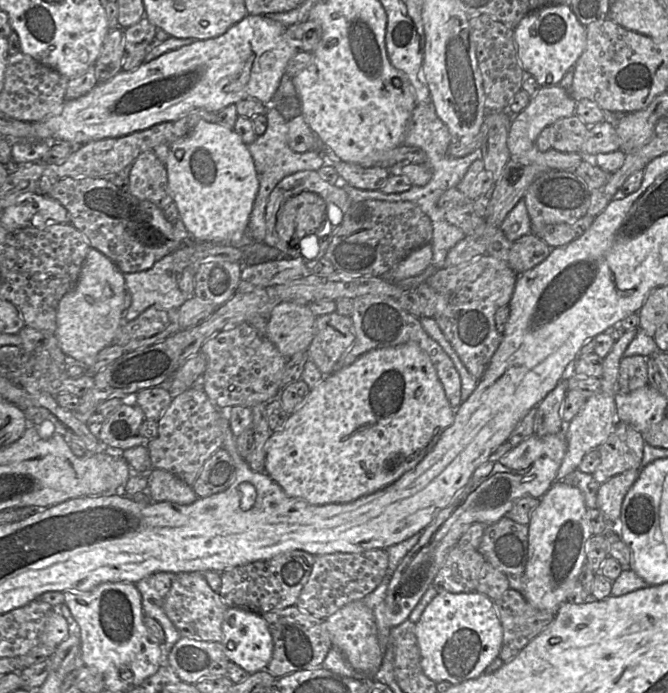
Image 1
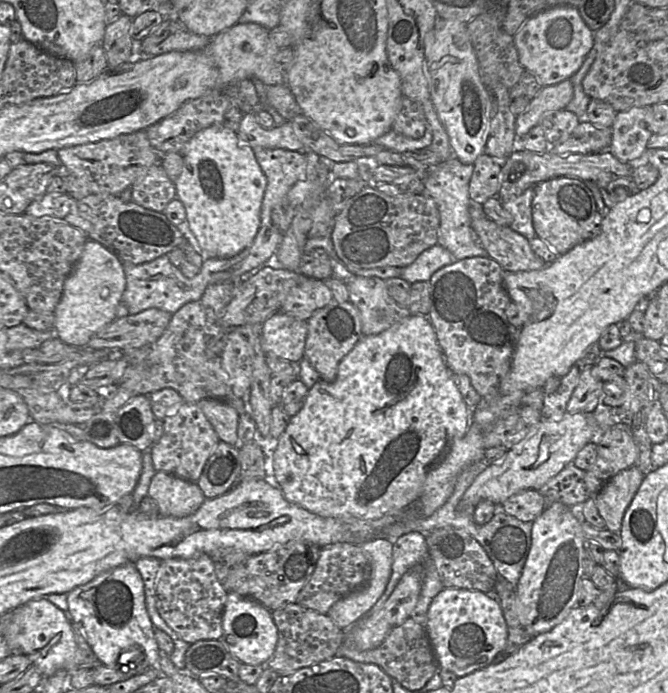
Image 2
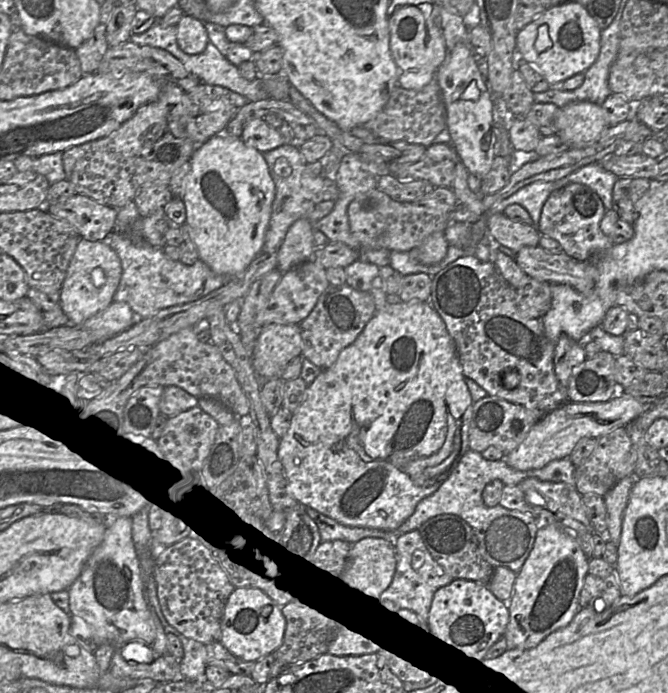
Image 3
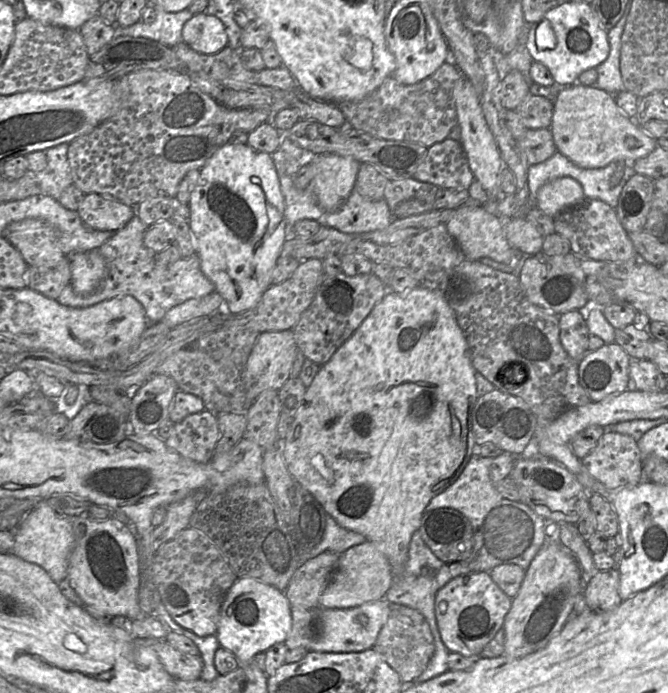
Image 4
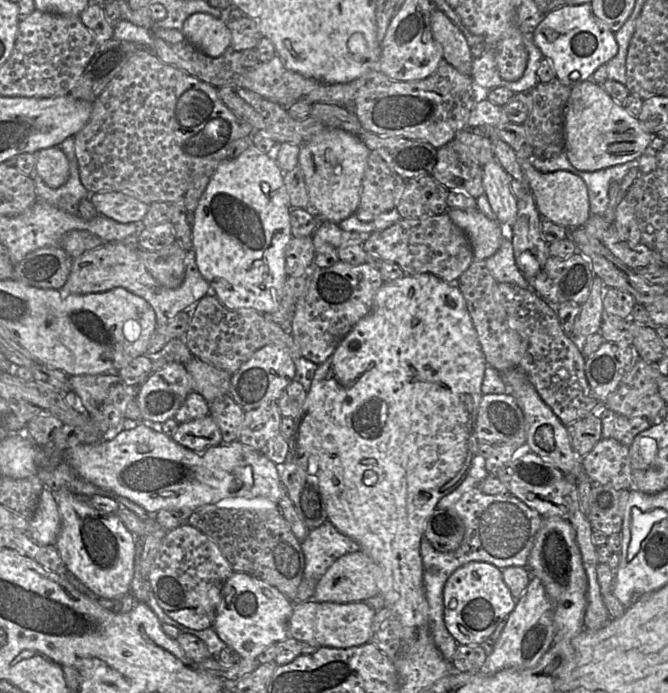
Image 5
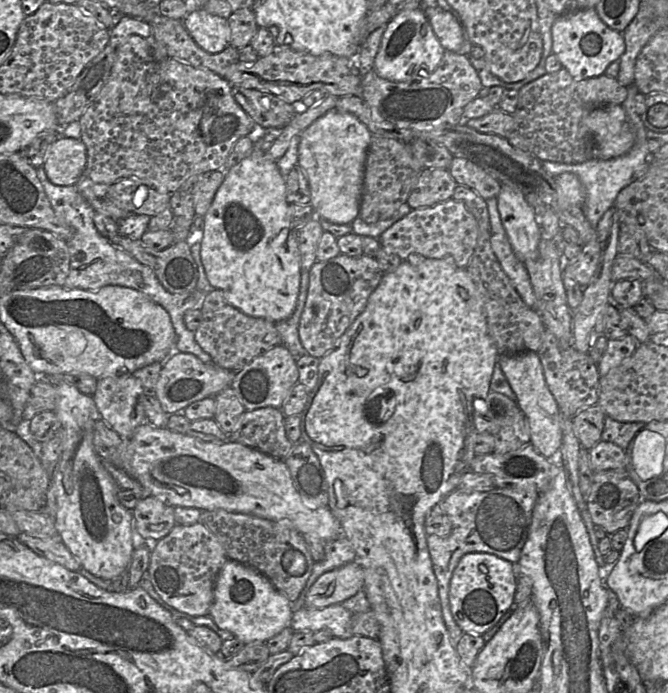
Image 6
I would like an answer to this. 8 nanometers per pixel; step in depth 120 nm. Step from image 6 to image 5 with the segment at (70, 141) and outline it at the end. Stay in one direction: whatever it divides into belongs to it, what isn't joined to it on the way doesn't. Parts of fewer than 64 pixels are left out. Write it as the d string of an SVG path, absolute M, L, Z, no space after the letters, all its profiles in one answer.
M58 146L41 149L36 155L34 174L49 187L58 188L69 177L68 159Z

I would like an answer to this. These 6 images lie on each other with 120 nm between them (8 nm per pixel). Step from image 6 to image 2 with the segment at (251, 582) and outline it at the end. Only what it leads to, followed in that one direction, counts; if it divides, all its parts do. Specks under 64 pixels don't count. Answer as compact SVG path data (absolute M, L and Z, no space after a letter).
M229 592L223 614L223 637L227 650L240 663L266 665L273 656L277 642L278 629L272 618L272 612L257 602L242 598L235 592Z

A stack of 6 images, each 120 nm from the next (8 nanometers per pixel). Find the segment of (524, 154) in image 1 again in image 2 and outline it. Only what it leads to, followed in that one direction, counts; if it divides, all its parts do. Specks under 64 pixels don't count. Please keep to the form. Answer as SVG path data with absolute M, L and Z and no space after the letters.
M564 80L555 85L543 87L530 100L527 108L516 116L516 137L524 136L531 128L538 125L544 113L564 109L573 98L573 92L574 88L570 80Z

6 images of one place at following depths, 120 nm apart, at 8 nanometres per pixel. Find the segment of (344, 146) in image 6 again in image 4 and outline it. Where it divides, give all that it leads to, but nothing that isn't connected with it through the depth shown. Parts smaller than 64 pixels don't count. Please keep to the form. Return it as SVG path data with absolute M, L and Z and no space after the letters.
M338 154L309 155L315 166L310 188L325 212L339 209L355 188L361 163Z

